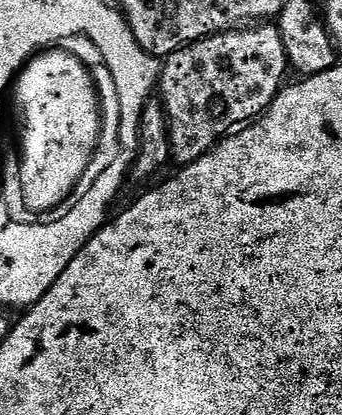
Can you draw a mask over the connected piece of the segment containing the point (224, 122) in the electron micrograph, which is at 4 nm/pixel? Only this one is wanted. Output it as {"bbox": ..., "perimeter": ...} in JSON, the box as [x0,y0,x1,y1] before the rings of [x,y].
{"bbox":[159,22,287,166],"perimeter":[[[269,22],[260,26],[241,26],[236,30],[220,32],[171,53],[161,70],[159,93],[161,92],[160,99],[170,121],[172,159],[178,160],[178,165],[181,166],[195,162],[238,126],[248,125],[268,112],[273,105],[273,99],[283,87],[281,79],[285,72],[287,73],[287,61],[283,38],[280,30]]]}

